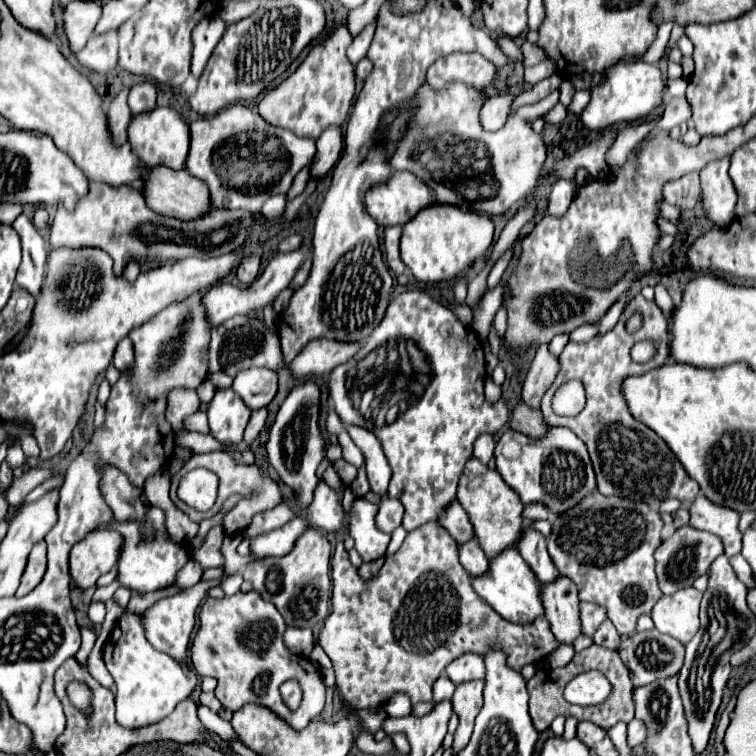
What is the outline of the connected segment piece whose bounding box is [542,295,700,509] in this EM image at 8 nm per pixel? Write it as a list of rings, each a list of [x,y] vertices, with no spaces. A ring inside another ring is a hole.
[[[636,295],[634,299],[630,299],[630,303],[624,309],[642,311],[644,327],[632,335],[626,333],[624,325],[630,317],[630,313],[626,311],[612,331],[608,331],[600,337],[594,337],[592,341],[586,341],[586,343],[570,341],[564,347],[564,351],[560,353],[560,363],[562,363],[560,373],[558,373],[556,381],[552,383],[552,387],[546,391],[546,395],[542,397],[542,413],[544,413],[546,421],[550,421],[550,425],[568,427],[586,443],[592,465],[594,465],[598,491],[602,495],[618,495],[618,497],[628,497],[632,501],[644,501],[652,509],[658,509],[658,505],[668,497],[676,497],[684,503],[690,503],[696,499],[696,495],[700,491],[698,483],[694,479],[690,479],[690,475],[684,471],[684,467],[676,459],[676,455],[668,449],[664,439],[658,437],[656,433],[652,433],[652,429],[648,425],[644,425],[642,421],[632,417],[628,403],[622,395],[622,381],[626,377],[648,373],[650,369],[656,369],[670,359],[670,341],[668,341],[670,323],[662,315],[658,305],[654,301],[646,301],[642,295]],[[634,335],[658,335],[656,337],[658,355],[654,359],[650,359],[648,363],[634,363],[630,359]],[[570,379],[578,379],[584,383],[584,389],[588,393],[588,407],[578,417],[560,417],[550,407],[552,395],[556,393],[556,389],[562,383],[566,383]]]

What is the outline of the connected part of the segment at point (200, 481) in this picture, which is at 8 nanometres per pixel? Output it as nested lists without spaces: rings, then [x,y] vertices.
[[[194,469],[182,477],[177,495],[196,511],[208,511],[218,494],[218,477],[208,469]]]

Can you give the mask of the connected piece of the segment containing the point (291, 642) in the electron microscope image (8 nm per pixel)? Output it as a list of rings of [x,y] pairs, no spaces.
[[[288,627],[284,633],[284,641],[288,649],[292,649],[292,653],[300,653],[304,657],[312,653],[314,643],[316,643],[312,629],[300,629],[300,627]]]

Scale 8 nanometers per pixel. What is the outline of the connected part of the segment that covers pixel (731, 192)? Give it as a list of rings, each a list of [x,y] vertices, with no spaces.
[[[730,155],[718,161],[710,161],[700,171],[706,215],[720,229],[730,225],[736,207],[736,189],[728,175],[728,167],[730,167]]]

